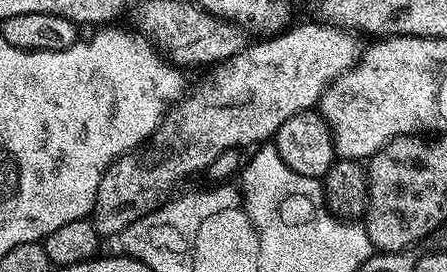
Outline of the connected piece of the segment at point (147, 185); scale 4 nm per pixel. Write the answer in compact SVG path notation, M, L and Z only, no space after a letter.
M318 24L291 25L286 31L268 36L271 37L268 41L248 44L247 48L222 62L214 70L216 73L212 75L211 82L200 93L188 96L163 118L146 147L140 148L138 152L125 153L112 161L97 187L95 208L89 214L89 220L99 232L100 238L118 238L125 227L137 223L137 219L141 219L152 209L159 208L164 196L163 185L157 178L151 177L150 169L156 169L159 173L180 173L187 177L198 169L209 168L222 153L227 153L230 149L239 149L242 145L255 147L260 143L270 142L285 119L293 119L293 115L304 113L306 109L315 109L325 90L341 74L349 72L361 57L361 46L359 47L359 41L355 38L358 36L354 32L340 29L338 25Z

